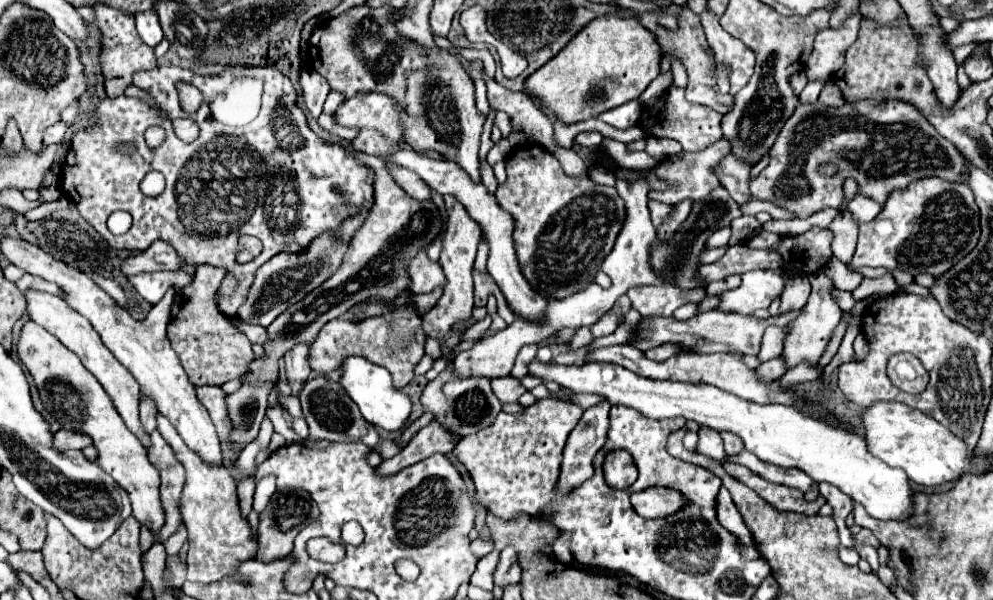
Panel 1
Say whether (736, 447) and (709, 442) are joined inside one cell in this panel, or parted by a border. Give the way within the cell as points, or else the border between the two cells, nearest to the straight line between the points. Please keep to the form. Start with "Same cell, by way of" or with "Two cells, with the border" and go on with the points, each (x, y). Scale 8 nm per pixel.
Two cells, with the border (721, 433), (727, 457)

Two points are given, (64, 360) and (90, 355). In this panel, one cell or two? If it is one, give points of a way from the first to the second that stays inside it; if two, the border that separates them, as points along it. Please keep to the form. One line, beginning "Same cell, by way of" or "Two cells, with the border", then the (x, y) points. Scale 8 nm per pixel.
Two cells, with the border (29, 319), (43, 326), (50, 334), (58, 338), (68, 350), (71, 350), (78, 356), (82, 364), (102, 384), (114, 405)

